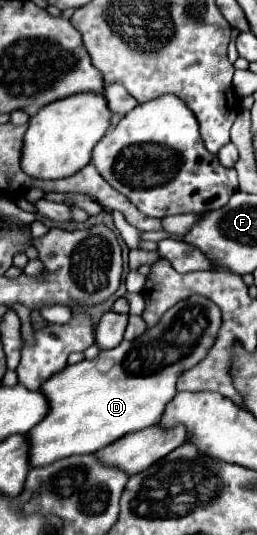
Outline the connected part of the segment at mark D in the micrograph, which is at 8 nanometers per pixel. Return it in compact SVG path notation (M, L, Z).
M193 295L185 301L179 301L173 305L155 327L149 327L141 337L127 341L123 339L115 349L99 351L95 359L83 359L81 363L67 365L63 371L55 373L51 379L47 379L41 387L45 397L49 399L49 417L41 421L41 425L33 427L29 431L29 457L33 467L43 467L49 463L55 463L59 459L65 459L69 455L83 455L83 453L95 453L97 449L103 449L105 445L117 441L119 437L139 431L151 425L157 425L161 421L161 415L167 407L167 403L175 397L177 389L177 377L197 365L207 351L211 349L217 333L221 327L221 311L213 301Z

